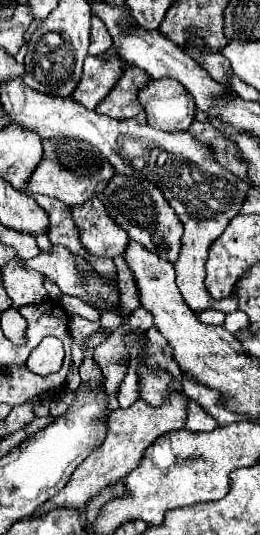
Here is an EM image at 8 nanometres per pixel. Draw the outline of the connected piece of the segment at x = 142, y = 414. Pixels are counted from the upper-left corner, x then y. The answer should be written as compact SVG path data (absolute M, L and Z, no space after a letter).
M177 392L171 394L171 398L167 400L167 404L159 406L159 408L151 408L147 406L143 400L137 400L131 408L123 410L115 410L107 416L107 436L103 440L103 444L93 450L73 472L71 480L67 482L67 486L55 494L55 498L51 498L49 502L45 502L35 516L45 516L47 512L55 510L55 508L71 508L77 512L83 512L87 502L99 494L103 488L113 486L115 482L119 482L121 478L125 478L131 470L137 468L143 452L147 446L151 446L161 434L179 430L185 426L185 418L187 418L187 396Z

